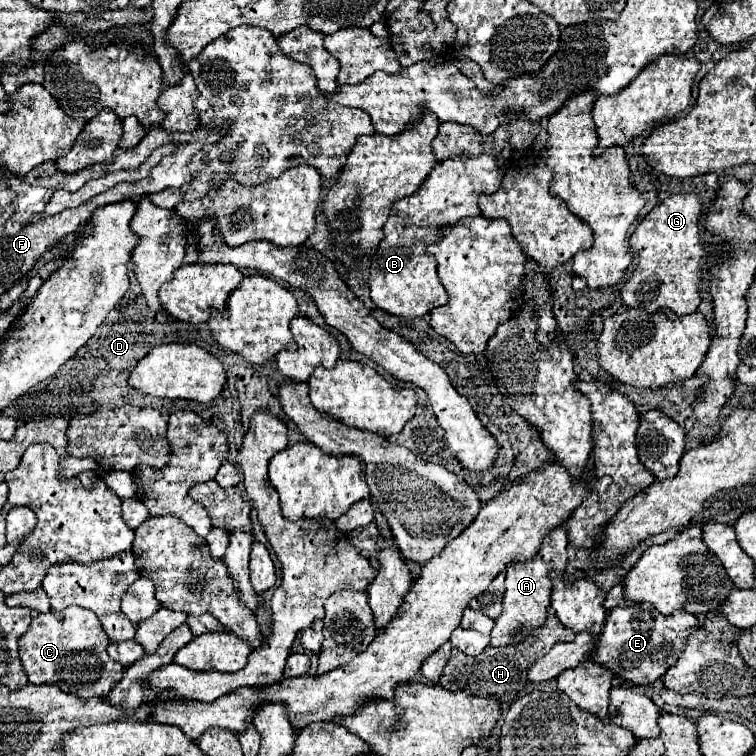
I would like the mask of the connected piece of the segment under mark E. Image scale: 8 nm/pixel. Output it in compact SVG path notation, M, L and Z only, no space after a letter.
M628 604L610 610L604 630L598 638L594 662L604 664L616 676L628 680L628 684L652 684L676 664L682 654L688 636L698 626L698 618L688 612L674 612L664 616L652 608L652 604Z

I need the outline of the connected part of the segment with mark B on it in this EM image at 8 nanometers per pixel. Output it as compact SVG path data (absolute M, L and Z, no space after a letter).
M496 156L448 158L434 166L418 192L392 204L390 218L384 224L384 240L372 254L368 280L372 302L378 308L394 316L414 318L448 302L448 294L438 280L436 258L428 254L426 248L432 242L438 242L440 230L460 222L462 218L474 218L480 214L478 196L494 194L500 188L506 166L508 162Z

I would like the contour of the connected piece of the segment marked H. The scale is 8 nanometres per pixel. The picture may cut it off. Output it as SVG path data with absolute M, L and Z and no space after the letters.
M550 614L532 636L528 636L524 642L514 644L514 646L504 646L504 648L492 648L488 646L482 654L478 656L466 656L464 652L452 648L450 660L444 668L444 674L440 676L438 684L444 686L446 690L464 690L474 696L484 696L484 698L494 698L500 704L510 704L516 700L516 694L524 690L526 684L526 670L532 662L542 658L554 644L558 642L572 642L574 632L566 628L554 614Z

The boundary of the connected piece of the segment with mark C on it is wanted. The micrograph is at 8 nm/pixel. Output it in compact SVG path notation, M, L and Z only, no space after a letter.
M80 606L34 616L28 632L18 640L20 660L32 684L56 684L60 690L76 692L82 698L108 696L112 684L122 676L122 666L106 652L108 644L100 620Z

